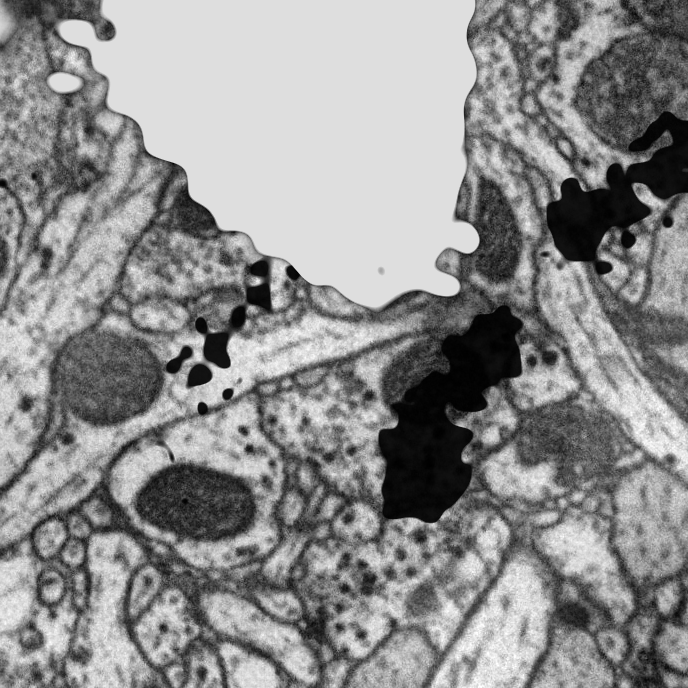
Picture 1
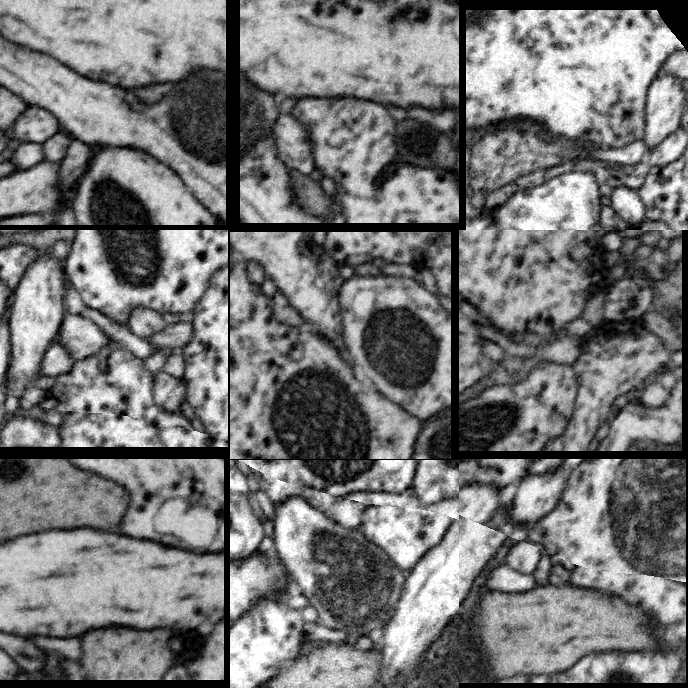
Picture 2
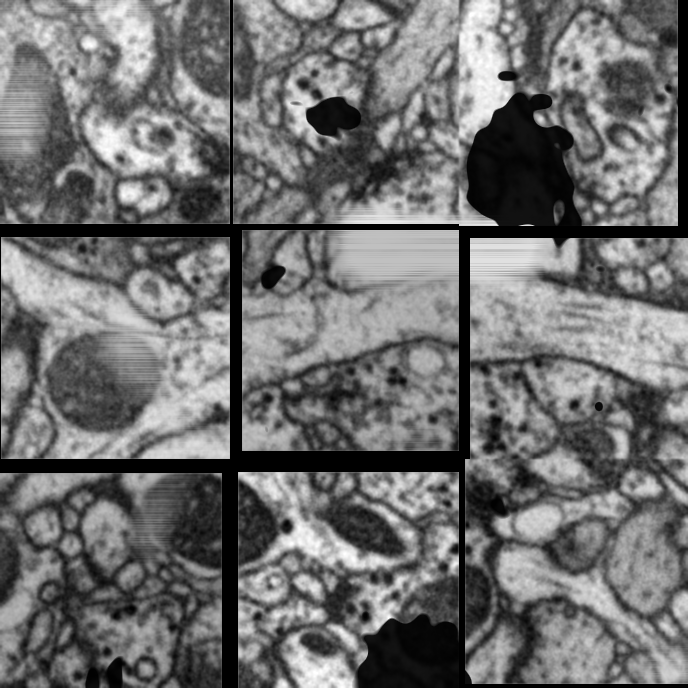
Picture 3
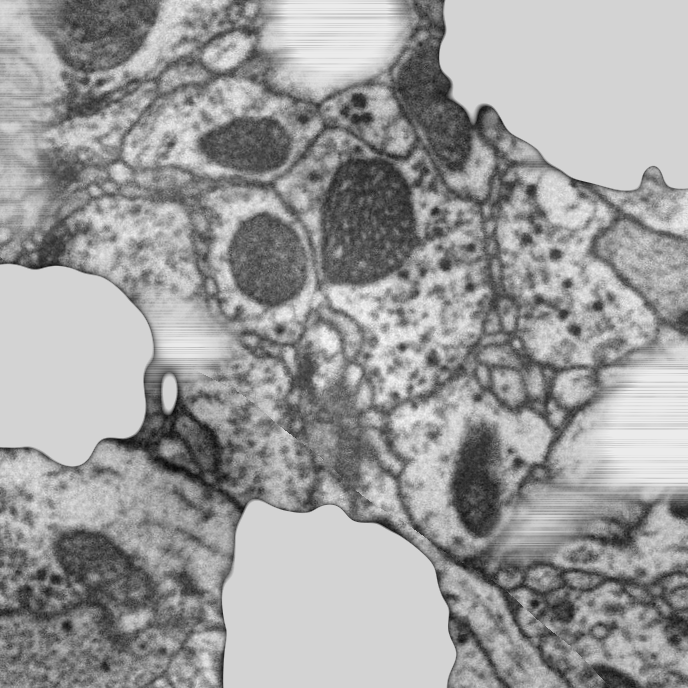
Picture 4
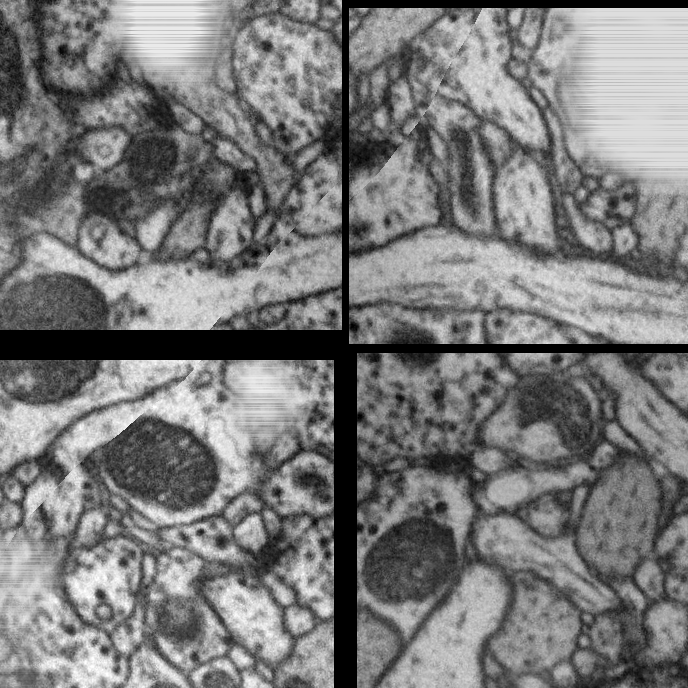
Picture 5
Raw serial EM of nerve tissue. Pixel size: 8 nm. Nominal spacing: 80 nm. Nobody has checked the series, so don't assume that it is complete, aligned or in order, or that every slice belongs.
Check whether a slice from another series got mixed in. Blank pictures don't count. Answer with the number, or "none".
none

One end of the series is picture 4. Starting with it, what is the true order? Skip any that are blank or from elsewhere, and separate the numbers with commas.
4, 2, 1, 5, 3

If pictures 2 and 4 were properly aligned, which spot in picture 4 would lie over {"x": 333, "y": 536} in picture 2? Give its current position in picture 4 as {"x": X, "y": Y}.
{"x": 438, "y": 138}

